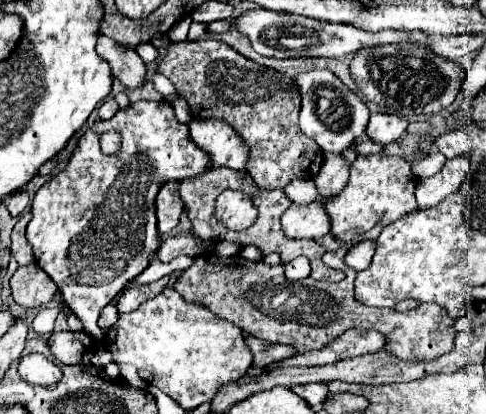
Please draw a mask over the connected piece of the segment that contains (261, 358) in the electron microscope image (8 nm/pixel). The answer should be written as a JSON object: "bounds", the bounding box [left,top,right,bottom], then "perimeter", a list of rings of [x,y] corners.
{"bounds":[244,335,296,369],"perimeter":[[[246,335],[244,341],[246,341],[246,345],[250,347],[250,351],[254,355],[252,365],[260,367],[260,369],[264,369],[268,365],[274,365],[274,363],[278,363],[282,359],[288,359],[290,355],[296,355],[296,351],[292,347],[288,347],[288,345],[280,345],[280,343],[272,345],[272,343],[256,339],[254,335]]]}

